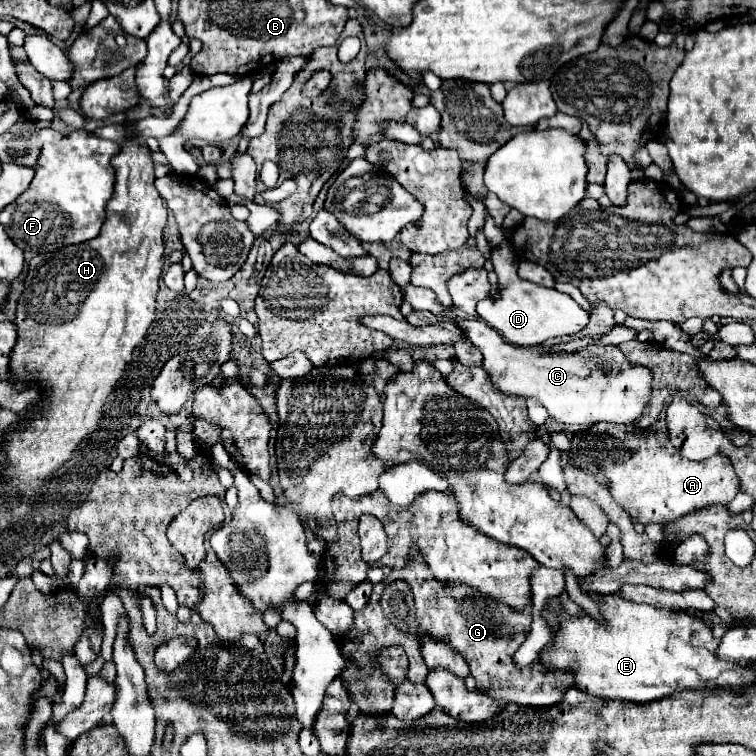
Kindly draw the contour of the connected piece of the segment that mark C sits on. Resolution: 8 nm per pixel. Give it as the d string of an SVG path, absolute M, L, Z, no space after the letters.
M458 321L466 337L482 351L482 367L502 393L538 399L558 423L634 425L652 395L652 371L632 365L616 345L592 343L582 351L542 353L538 347L514 347L484 321Z

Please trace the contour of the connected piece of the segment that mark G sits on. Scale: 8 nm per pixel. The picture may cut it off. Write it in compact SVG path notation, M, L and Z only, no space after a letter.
M416 547L412 549L412 561L404 569L394 569L392 577L394 581L402 579L410 585L416 603L416 621L422 631L462 653L480 693L508 703L548 707L560 703L562 697L552 695L552 691L544 691L544 687L572 687L572 675L568 673L546 671L538 663L524 667L522 671L514 667L512 655L524 643L530 631L530 609L510 609L508 605L488 599L466 585L442 585L430 575L428 565L424 565L424 559L418 555Z

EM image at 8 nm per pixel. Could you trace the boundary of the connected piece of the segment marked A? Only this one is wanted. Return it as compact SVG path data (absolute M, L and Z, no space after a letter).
M592 427L586 431L578 431L572 437L572 443L576 443L576 445L572 451L568 451L570 465L574 469L586 471L590 475L598 475L598 473L606 475L608 489L610 489L614 501L630 515L632 523L642 523L642 525L672 523L672 521L684 517L686 513L692 513L694 509L702 509L702 507L714 505L714 503L726 505L738 493L738 477L736 477L728 457L716 455L716 457L710 457L706 461L684 459L684 457L680 457L680 453L670 442L668 433L660 433L660 437L658 437L658 433L654 433L654 431L650 431L650 433L642 431L642 435L638 435L638 438L625 436L622 440L618 437L612 437L608 433L596 433L596 429Z

